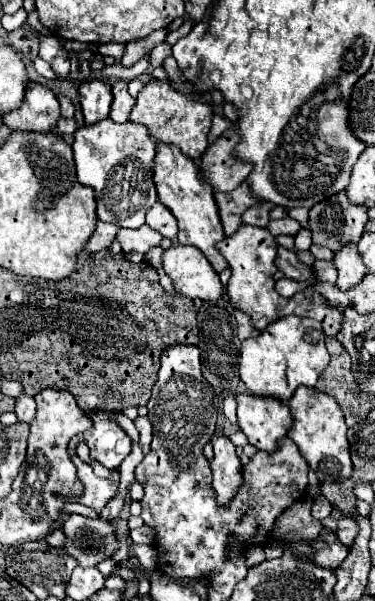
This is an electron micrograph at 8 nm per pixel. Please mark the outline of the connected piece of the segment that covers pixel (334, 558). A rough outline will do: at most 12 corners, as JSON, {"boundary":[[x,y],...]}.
{"boundary":[[321,531],[325,543],[315,541],[313,561],[337,567],[349,549],[331,531]]}

